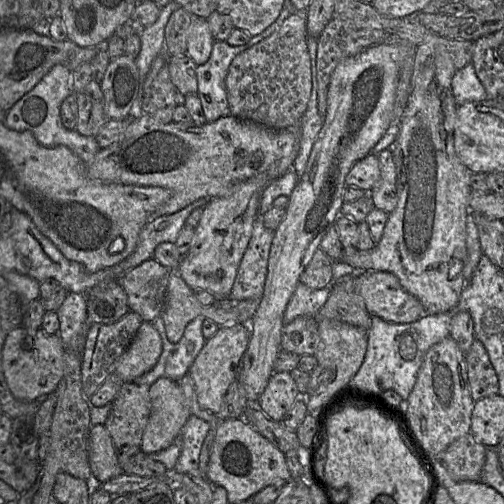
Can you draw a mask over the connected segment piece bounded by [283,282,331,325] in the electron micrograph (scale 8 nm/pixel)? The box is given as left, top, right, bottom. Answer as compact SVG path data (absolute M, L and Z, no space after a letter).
M298 283L284 313L284 325L289 324L300 316L314 316L317 318L319 310L327 302L331 288L311 289L303 283Z

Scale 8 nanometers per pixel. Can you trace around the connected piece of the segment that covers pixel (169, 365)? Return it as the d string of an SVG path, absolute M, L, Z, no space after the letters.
M159 316L151 321L150 323L161 336L162 353L157 364L150 371L135 379L134 383L151 386L162 377L179 382L189 372L206 343L202 333L204 320L203 316L198 316L188 323L182 338L177 343L168 340L162 317Z

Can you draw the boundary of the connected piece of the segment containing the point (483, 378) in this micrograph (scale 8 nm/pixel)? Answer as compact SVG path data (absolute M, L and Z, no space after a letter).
M475 338L465 356L473 400L476 402L482 398L499 394L498 377L482 342Z

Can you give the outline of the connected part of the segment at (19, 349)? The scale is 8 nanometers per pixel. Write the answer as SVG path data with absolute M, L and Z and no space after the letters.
M16 327L7 335L2 350L2 366L8 388L13 397L21 401L42 402L54 393L64 373L65 346L59 334L46 334L43 330Z

